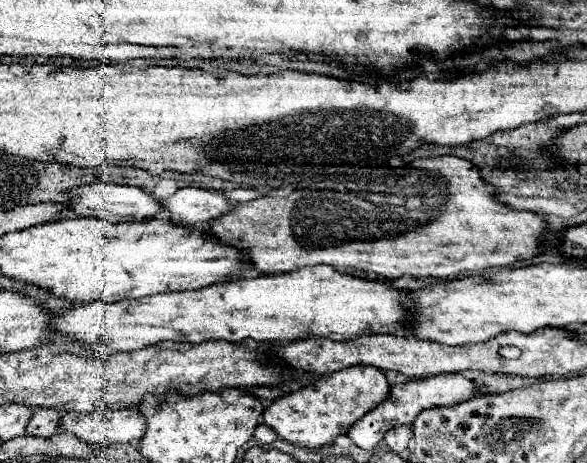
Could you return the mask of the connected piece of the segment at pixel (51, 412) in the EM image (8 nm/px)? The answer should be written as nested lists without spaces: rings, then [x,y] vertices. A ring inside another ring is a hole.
[[[37,407],[33,413],[33,419],[27,427],[27,435],[35,437],[51,437],[59,431],[59,411],[55,407]]]

